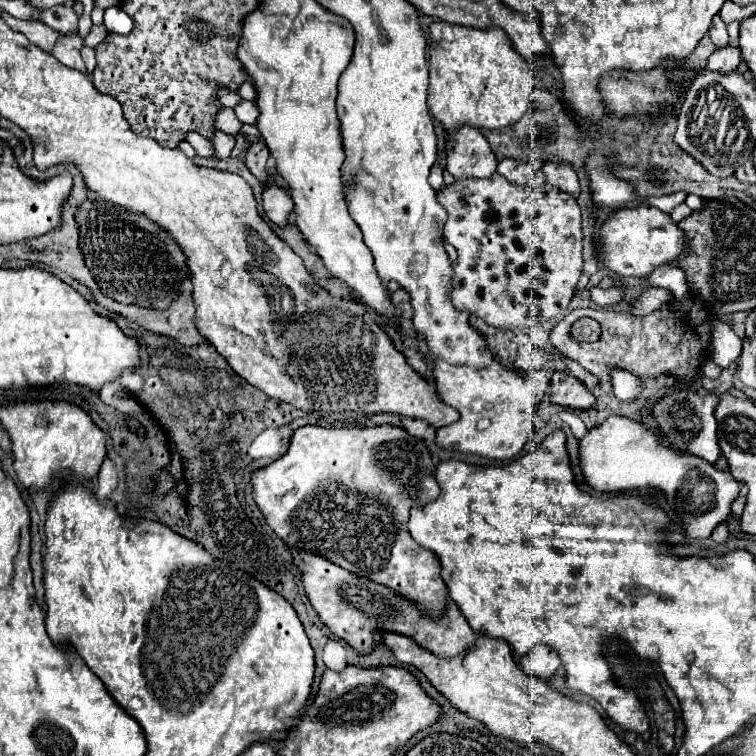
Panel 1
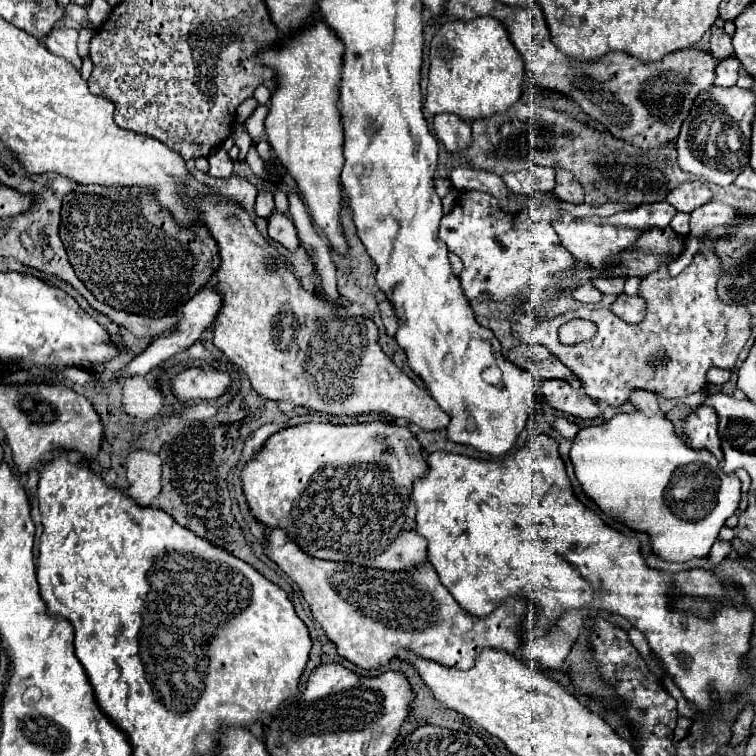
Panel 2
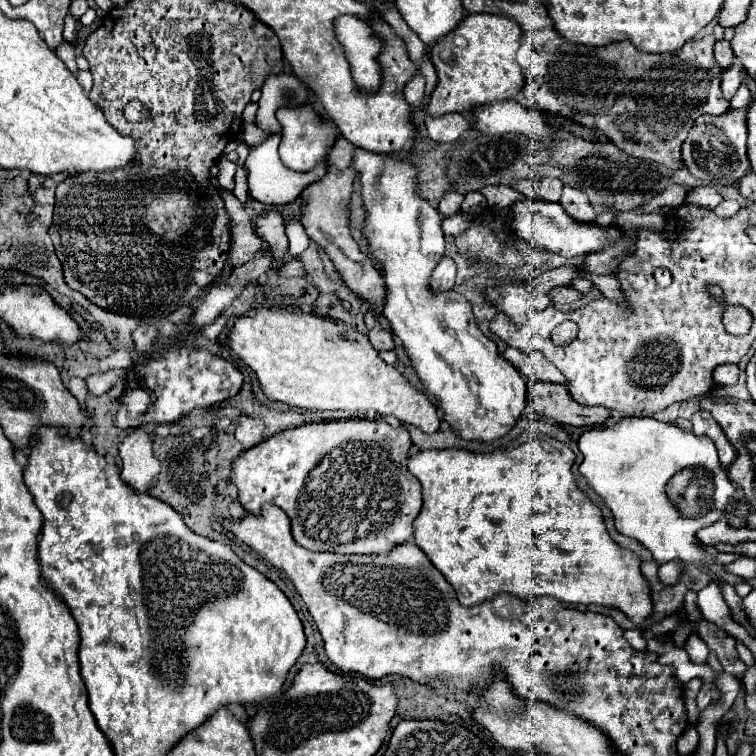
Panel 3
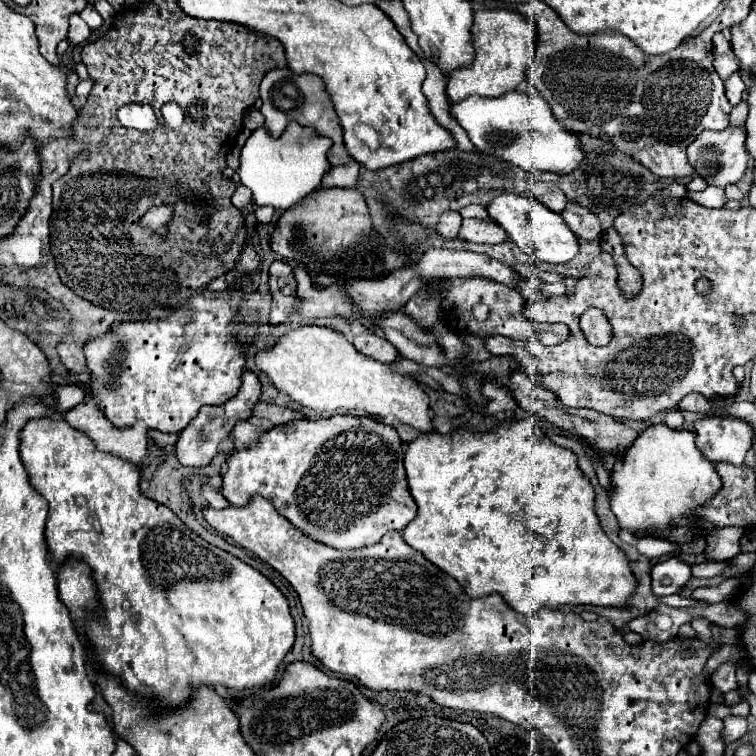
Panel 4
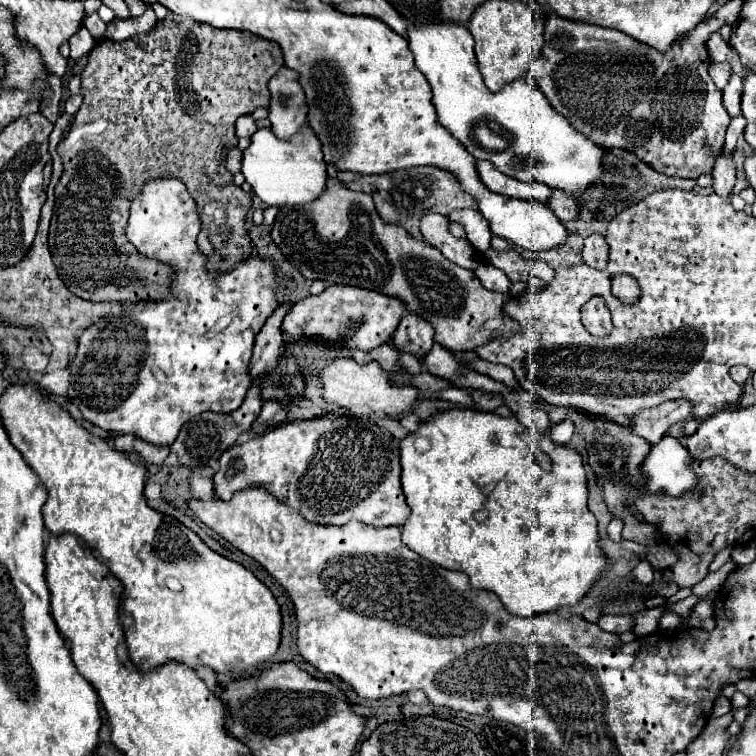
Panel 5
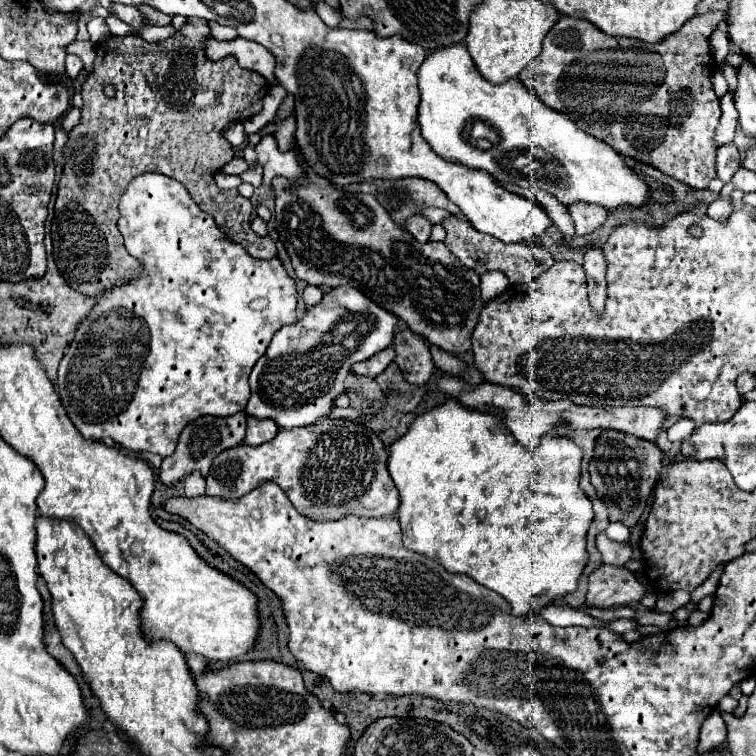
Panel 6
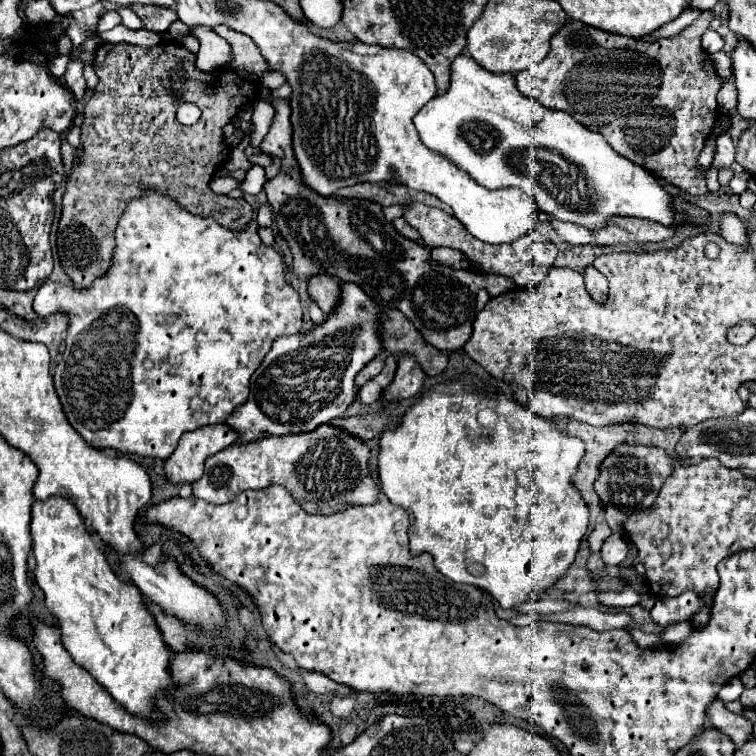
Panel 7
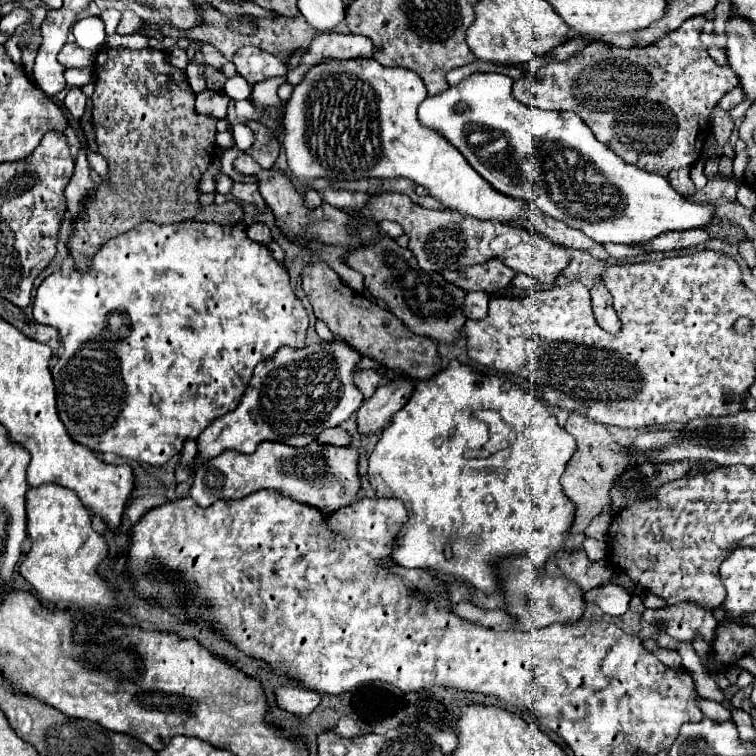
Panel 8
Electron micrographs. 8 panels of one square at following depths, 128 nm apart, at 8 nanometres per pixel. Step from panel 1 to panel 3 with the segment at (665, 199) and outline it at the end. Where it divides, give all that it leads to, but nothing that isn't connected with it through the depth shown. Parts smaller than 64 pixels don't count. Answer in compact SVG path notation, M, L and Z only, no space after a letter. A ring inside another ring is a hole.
M696 186L686 196L686 202L700 204L700 206L710 208L710 210L714 210L722 200L724 200L724 196L722 196L722 192L716 186Z

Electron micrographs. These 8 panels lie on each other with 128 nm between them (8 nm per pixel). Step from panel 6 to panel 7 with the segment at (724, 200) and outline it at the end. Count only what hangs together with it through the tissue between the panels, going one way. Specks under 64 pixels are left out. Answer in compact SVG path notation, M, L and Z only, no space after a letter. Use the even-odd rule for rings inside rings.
M722 214L722 238L730 244L746 244L746 228L734 214Z

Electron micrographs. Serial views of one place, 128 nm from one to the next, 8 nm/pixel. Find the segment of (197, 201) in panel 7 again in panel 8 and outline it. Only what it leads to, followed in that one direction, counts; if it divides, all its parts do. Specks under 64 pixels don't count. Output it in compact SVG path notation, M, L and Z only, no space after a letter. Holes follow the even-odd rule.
M102 48L96 56L96 80L92 94L92 120L96 130L98 152L108 160L110 182L102 180L102 186L94 190L92 200L88 200L80 224L72 228L68 250L76 262L76 268L88 266L88 260L120 232L142 222L172 224L184 220L196 222L216 222L216 224L238 224L244 214L238 202L224 202L222 206L198 208L198 184L202 172L210 166L214 158L214 136L216 120L202 116L194 110L194 92L190 90L186 76L174 68L164 52L158 50L128 50L128 48Z

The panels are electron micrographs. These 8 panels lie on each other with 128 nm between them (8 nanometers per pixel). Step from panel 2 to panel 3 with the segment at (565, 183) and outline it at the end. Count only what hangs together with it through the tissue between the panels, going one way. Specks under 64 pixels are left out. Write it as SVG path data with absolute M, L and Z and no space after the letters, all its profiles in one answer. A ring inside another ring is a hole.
M564 186L564 194L562 194L560 204L566 210L566 214L574 220L584 222L584 224L594 224L596 222L596 212L594 212L592 204L588 202L588 198L578 188Z

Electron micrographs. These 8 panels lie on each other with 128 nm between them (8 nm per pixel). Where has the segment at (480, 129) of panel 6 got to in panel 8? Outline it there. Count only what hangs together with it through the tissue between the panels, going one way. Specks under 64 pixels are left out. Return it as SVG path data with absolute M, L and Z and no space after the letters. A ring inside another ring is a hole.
M476 72L476 74L468 76L468 78L464 78L458 86L452 86L452 88L448 88L448 90L442 92L442 94L436 94L436 96L432 96L432 98L426 98L426 100L420 104L420 108L418 108L418 118L420 118L420 122L422 122L424 126L434 128L434 130L438 130L442 136L446 136L446 140L450 140L450 144L454 144L454 146L462 152L462 156L468 160L468 164L470 164L484 180L488 180L490 186L492 186L496 192L502 192L504 196L512 196L512 198L516 198L516 200L526 200L532 208L544 212L546 216L552 216L552 218L556 218L556 220L566 222L570 228L582 230L588 238L592 238L592 240L598 242L598 244L610 244L610 242L612 242L612 244L644 244L644 242L650 242L652 238L656 238L656 236L660 236L660 234L664 234L664 232L684 232L684 230L692 230L692 228L704 228L704 226L712 220L712 216L714 216L714 212L716 212L716 208L714 208L712 204L696 204L696 202L690 202L690 200L686 200L682 194L678 194L678 192L670 186L670 182L668 182L664 176L648 174L648 172L644 172L644 170L640 170L640 168L636 168L636 166L626 164L626 162L624 162L620 156L616 156L606 144L598 142L598 140L594 138L592 130L590 130L574 112L546 112L546 110L536 110L536 108L532 108L532 106L524 106L524 104L520 104L518 100L512 100L510 88L512 88L512 78L506 76L506 74ZM458 102L468 104L470 110L464 112L464 114L456 114L456 112L454 112L454 104L458 104ZM494 130L498 130L500 134L504 134L506 148L504 148L502 152L494 154L492 158L482 160L482 158L480 158L480 146L472 146L472 144L468 142L468 138L470 138L470 134L474 134L474 132L494 132Z

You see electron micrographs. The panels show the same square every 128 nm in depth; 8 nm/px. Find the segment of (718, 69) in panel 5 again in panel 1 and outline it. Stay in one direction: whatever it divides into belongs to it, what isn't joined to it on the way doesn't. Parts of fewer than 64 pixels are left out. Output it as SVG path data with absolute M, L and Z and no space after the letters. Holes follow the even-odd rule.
M720 16L714 18L710 30L708 30L708 36L712 40L712 44L716 48L726 48L728 46L728 32L726 32L726 24L720 20Z

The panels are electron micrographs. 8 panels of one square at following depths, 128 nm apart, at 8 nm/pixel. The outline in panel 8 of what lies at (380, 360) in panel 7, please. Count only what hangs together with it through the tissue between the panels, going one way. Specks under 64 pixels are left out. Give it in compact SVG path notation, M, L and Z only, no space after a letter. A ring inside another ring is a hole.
M362 370L354 374L354 386L364 394L364 398L368 400L376 388L380 386L380 376L376 370Z

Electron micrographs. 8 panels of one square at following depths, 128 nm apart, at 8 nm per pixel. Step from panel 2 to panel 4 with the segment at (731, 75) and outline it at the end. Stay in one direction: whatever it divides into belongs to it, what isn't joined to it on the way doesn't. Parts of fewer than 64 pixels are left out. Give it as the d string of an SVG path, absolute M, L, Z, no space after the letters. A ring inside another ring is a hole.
M738 72L732 74L724 84L726 84L726 98L730 100L730 104L732 104L732 106L740 104L740 102L742 102L742 96L744 96L744 92L746 92L746 86L744 86L740 74L738 74Z

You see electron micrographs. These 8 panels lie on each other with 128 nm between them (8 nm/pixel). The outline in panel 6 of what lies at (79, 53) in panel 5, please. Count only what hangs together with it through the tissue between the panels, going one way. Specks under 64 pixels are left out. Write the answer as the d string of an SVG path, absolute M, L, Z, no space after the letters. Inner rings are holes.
M68 54L66 56L66 74L68 74L68 78L76 80L80 72L82 72L82 60L74 54Z

